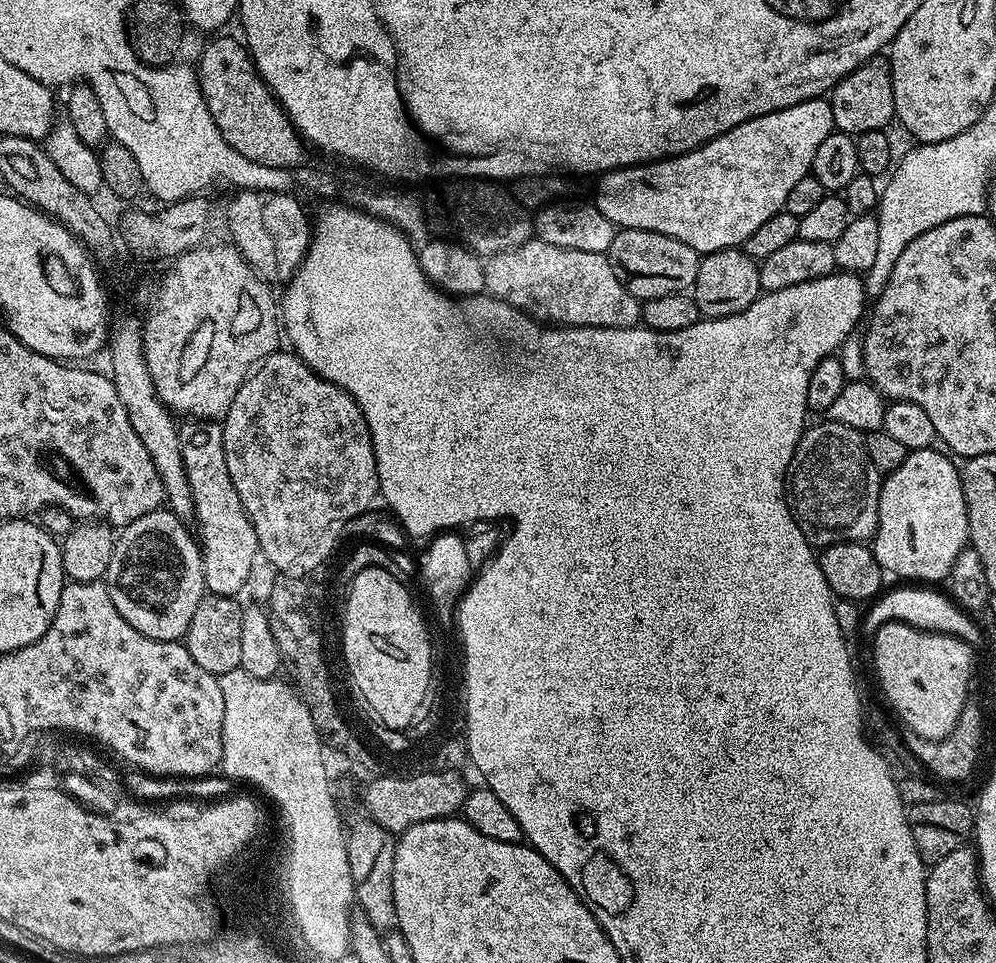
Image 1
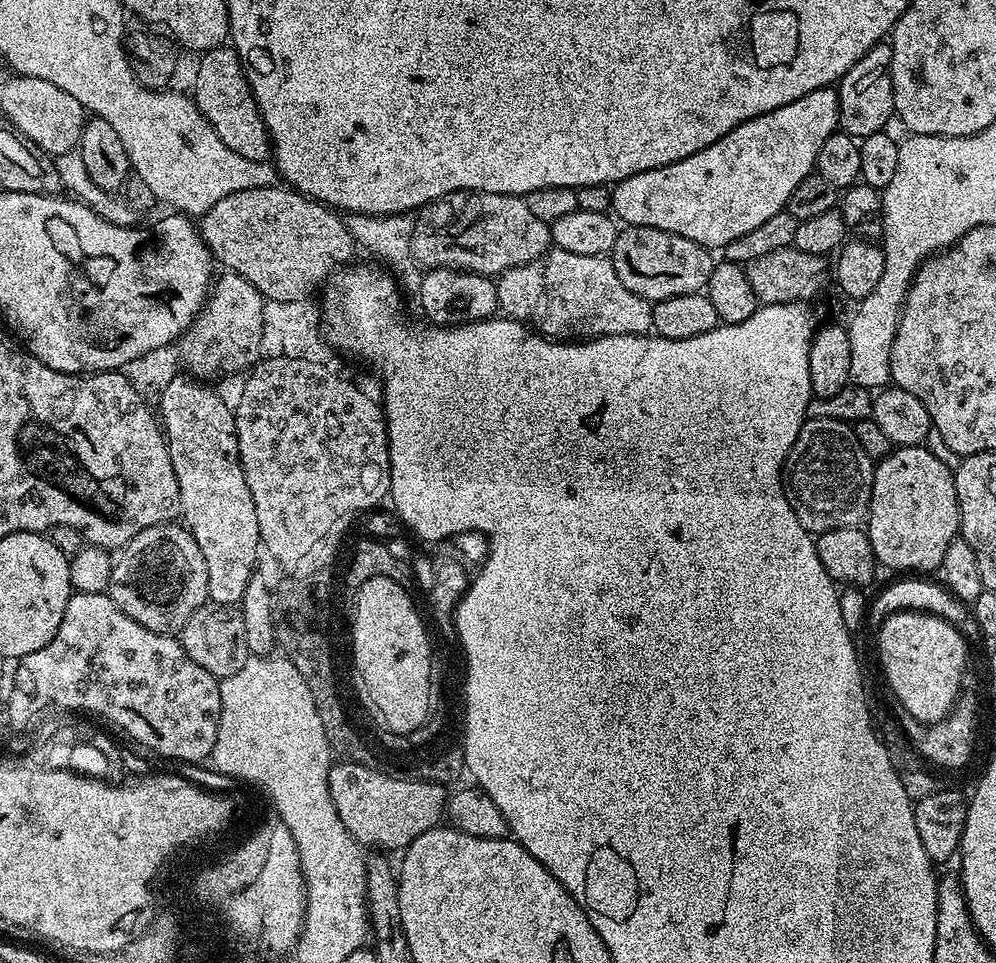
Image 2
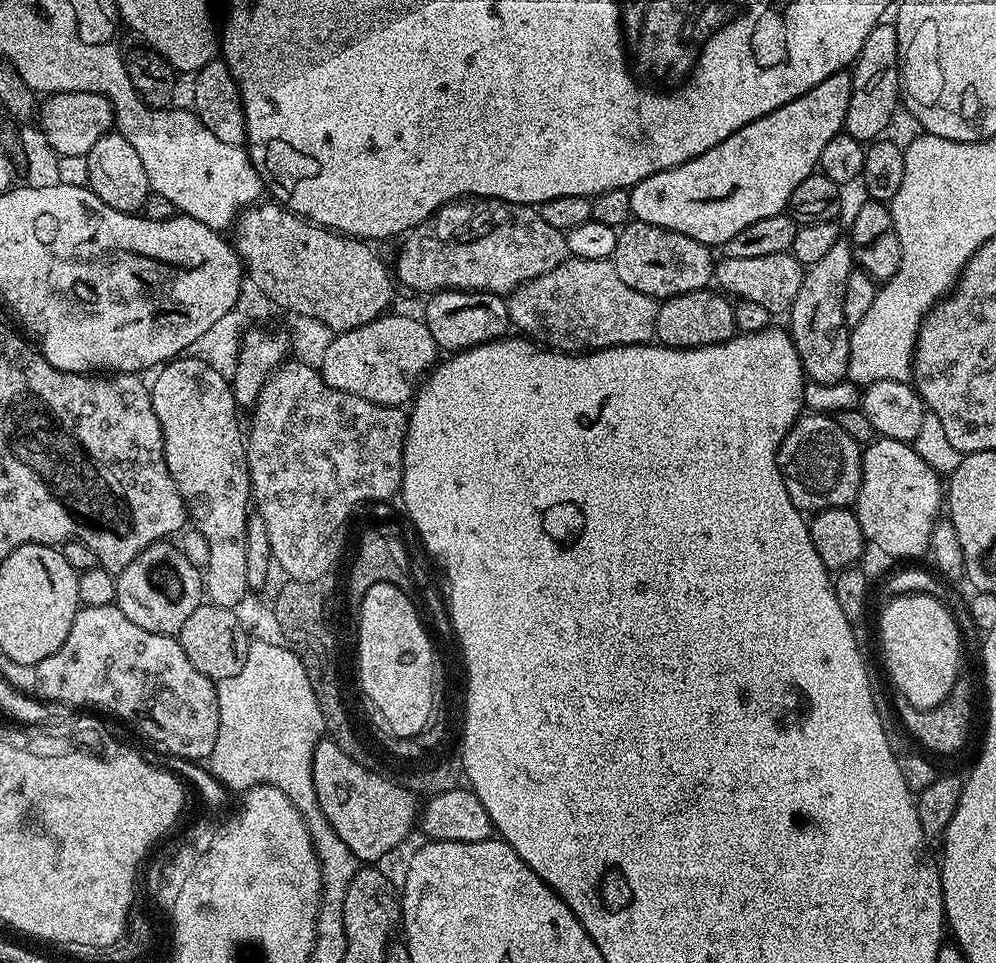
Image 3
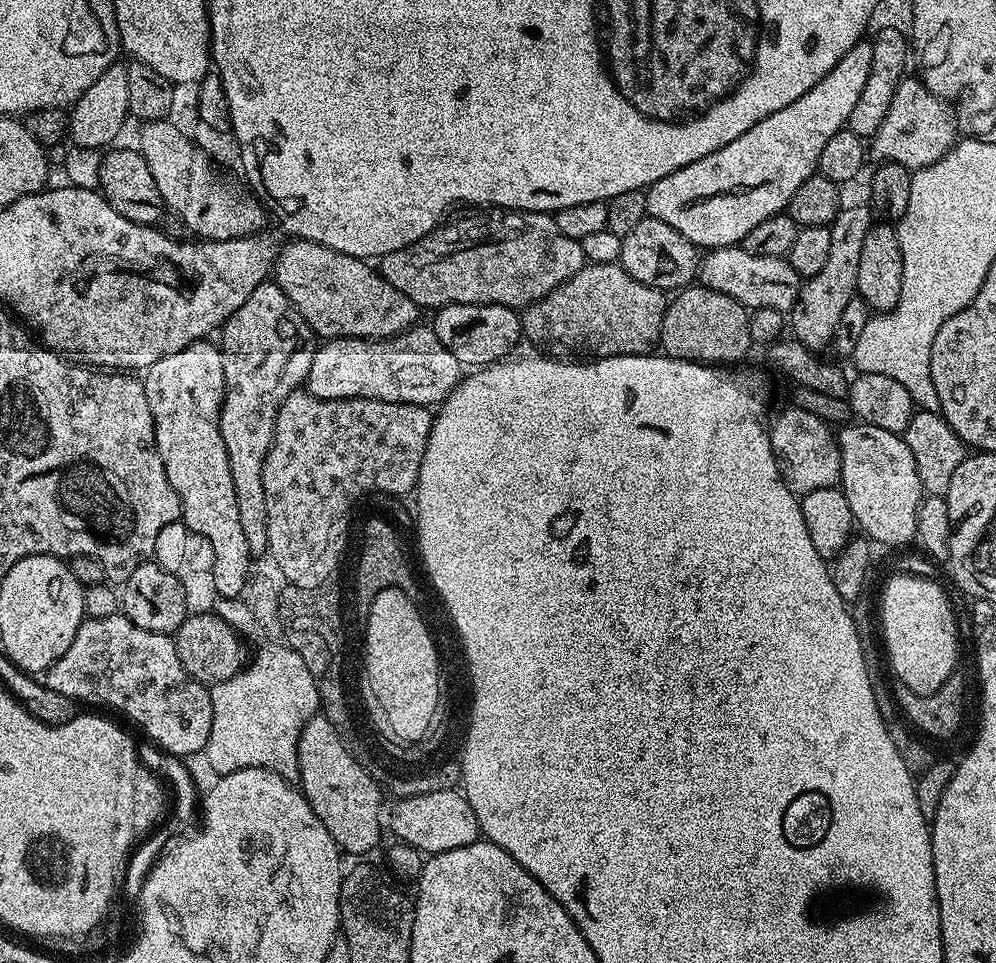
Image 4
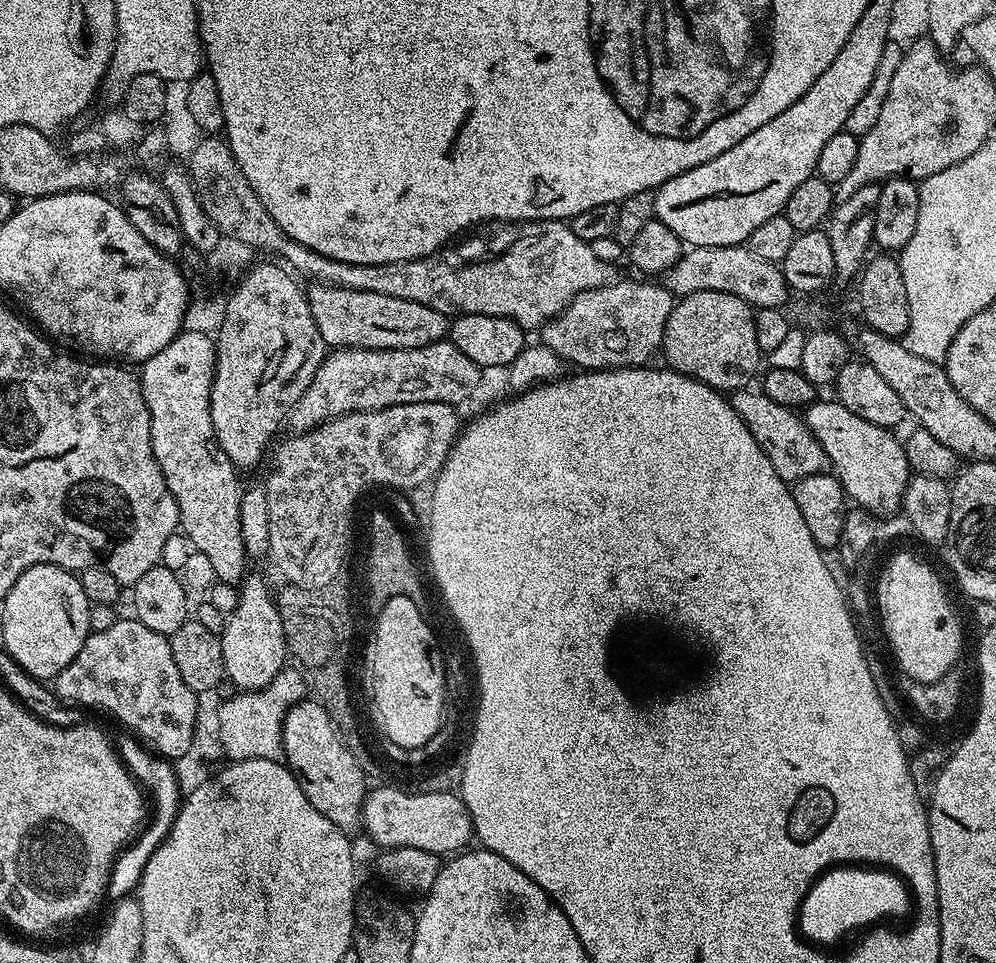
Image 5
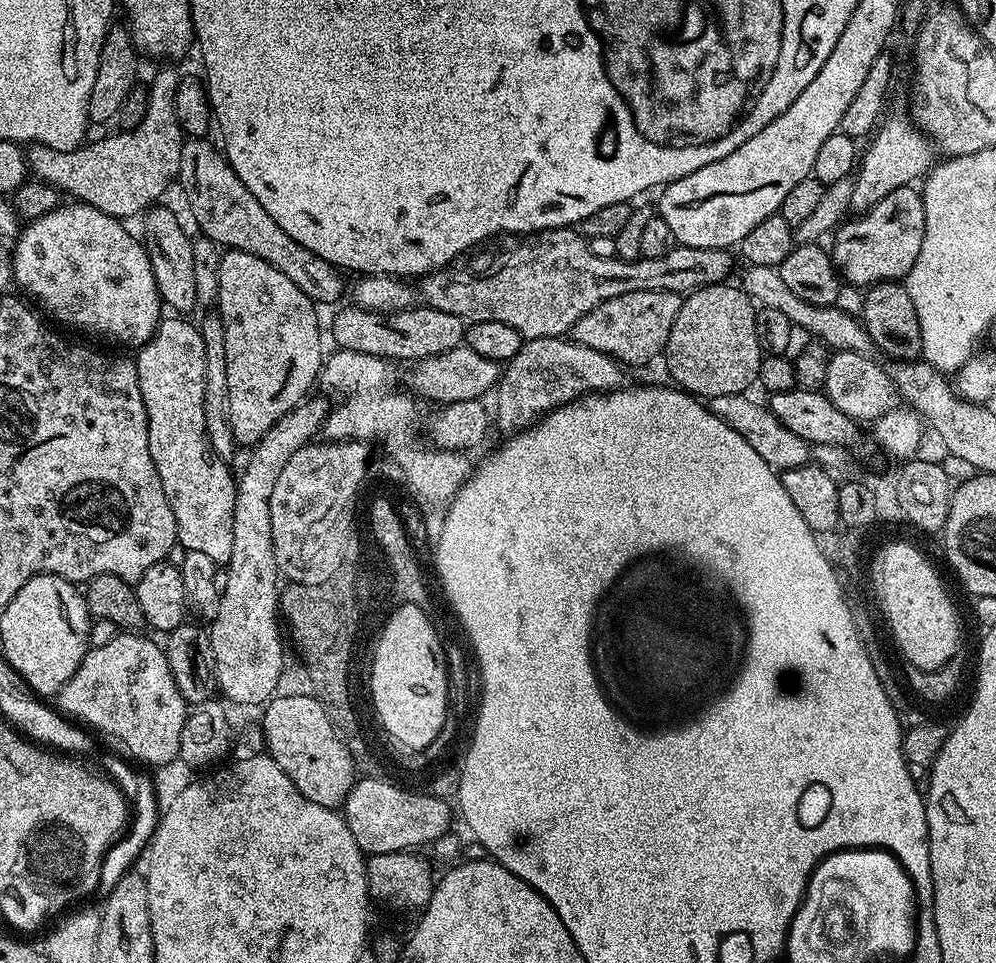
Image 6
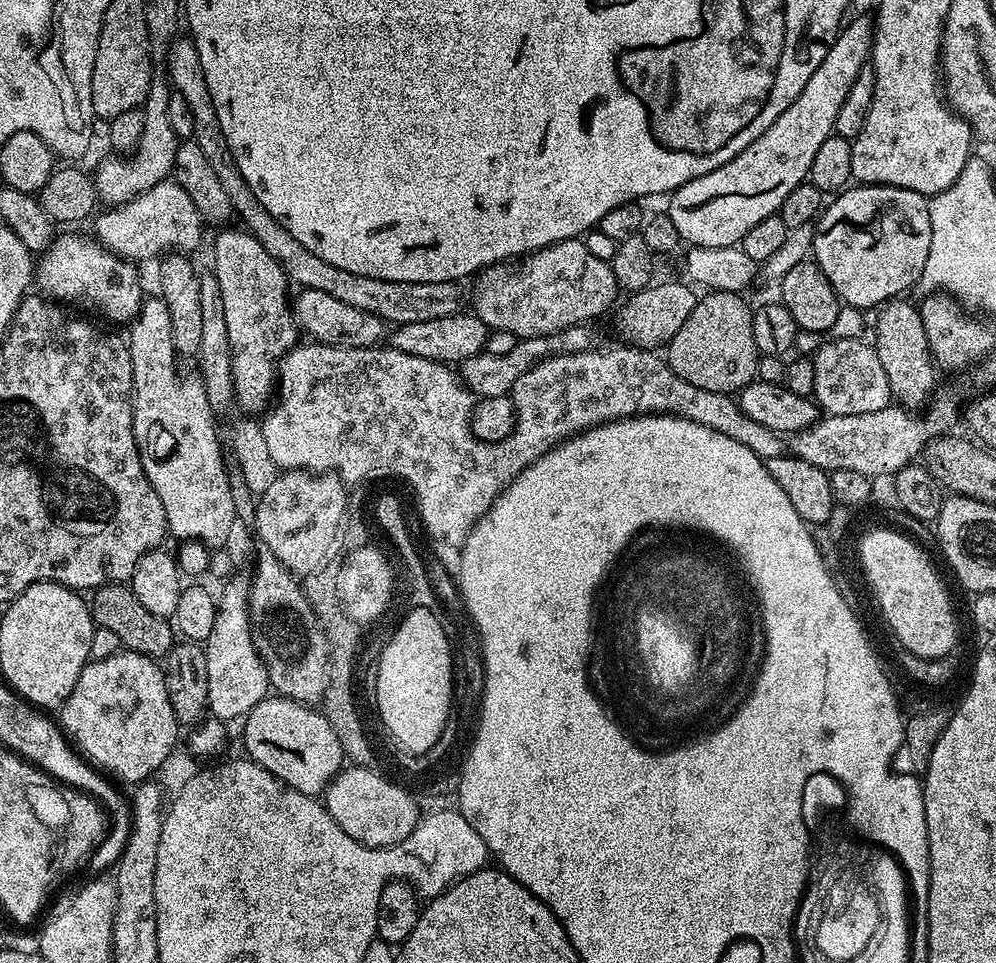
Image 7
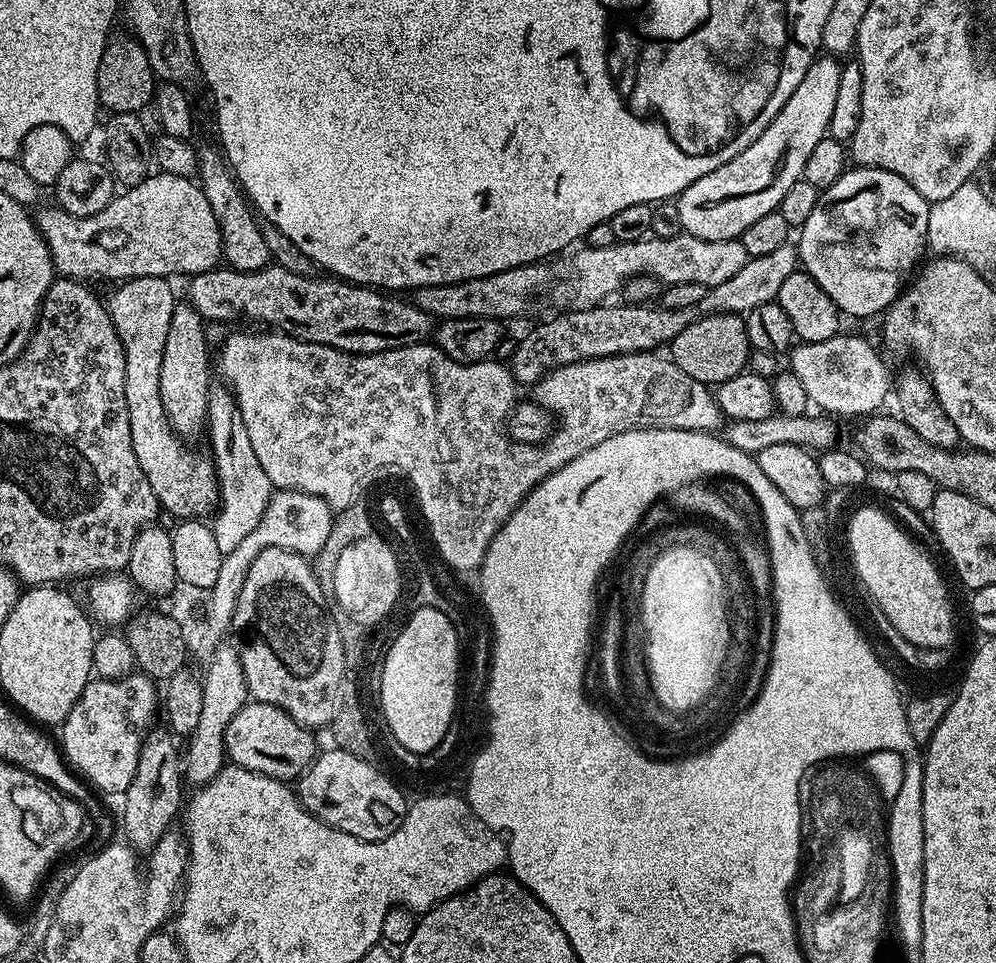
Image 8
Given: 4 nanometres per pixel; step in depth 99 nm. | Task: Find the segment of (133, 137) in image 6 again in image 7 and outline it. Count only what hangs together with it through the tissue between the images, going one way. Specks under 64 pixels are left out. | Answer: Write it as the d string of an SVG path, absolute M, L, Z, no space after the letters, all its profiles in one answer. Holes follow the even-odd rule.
M153 75L148 98L142 107L146 126L142 130L142 138L138 142L136 151L131 153L128 159L121 158L116 154L109 155L109 160L102 161L97 166L96 172L94 171L96 195L103 203L105 200L105 205L124 204L128 200L133 200L138 194L150 190L150 186L160 184L173 175L172 167L178 143L176 131L174 126L170 126L168 117L170 98L173 95L174 92L169 81L163 75Z

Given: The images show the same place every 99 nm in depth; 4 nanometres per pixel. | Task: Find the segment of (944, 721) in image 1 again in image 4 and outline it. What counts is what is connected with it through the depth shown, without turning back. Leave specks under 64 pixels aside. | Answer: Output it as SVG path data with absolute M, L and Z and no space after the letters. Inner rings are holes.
M895 574L884 584L878 598L878 628L882 633L882 648L888 651L892 672L899 683L905 684L914 694L934 694L957 671L956 659L960 656L962 639L957 628L958 616L952 613L948 596L935 583L935 579Z

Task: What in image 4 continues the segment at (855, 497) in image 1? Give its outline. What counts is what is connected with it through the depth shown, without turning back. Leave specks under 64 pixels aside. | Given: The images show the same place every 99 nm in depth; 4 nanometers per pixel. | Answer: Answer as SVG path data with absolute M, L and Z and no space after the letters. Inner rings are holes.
M785 406L776 417L771 417L768 430L770 446L780 465L780 477L798 498L819 488L839 485L842 454L837 433L822 418L806 414L806 410Z

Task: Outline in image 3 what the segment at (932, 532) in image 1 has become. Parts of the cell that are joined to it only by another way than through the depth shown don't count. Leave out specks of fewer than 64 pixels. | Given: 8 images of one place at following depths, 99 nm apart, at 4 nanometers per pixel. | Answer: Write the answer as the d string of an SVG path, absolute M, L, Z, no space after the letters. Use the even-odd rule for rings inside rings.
M877 438L867 445L862 452L862 482L858 490L858 498L854 511L858 518L858 526L862 526L862 534L869 545L881 548L888 556L901 556L908 560L911 556L920 556L929 551L928 543L936 521L941 519L942 505L946 500L946 492L942 480L936 471L918 456L911 443L903 444L897 440Z

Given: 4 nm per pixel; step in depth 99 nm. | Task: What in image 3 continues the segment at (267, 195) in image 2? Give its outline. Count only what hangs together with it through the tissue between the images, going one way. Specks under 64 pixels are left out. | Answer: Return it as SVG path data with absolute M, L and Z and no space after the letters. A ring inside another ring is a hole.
M279 202L257 203L245 208L236 217L234 247L240 255L246 276L253 280L256 290L269 300L277 309L285 308L293 312L293 317L317 319L325 323L333 334L349 332L366 322L374 322L385 315L392 304L392 282L394 276L386 265L380 261L371 243L355 240L353 236L344 236L321 224L314 224L302 216L295 216L289 208Z

